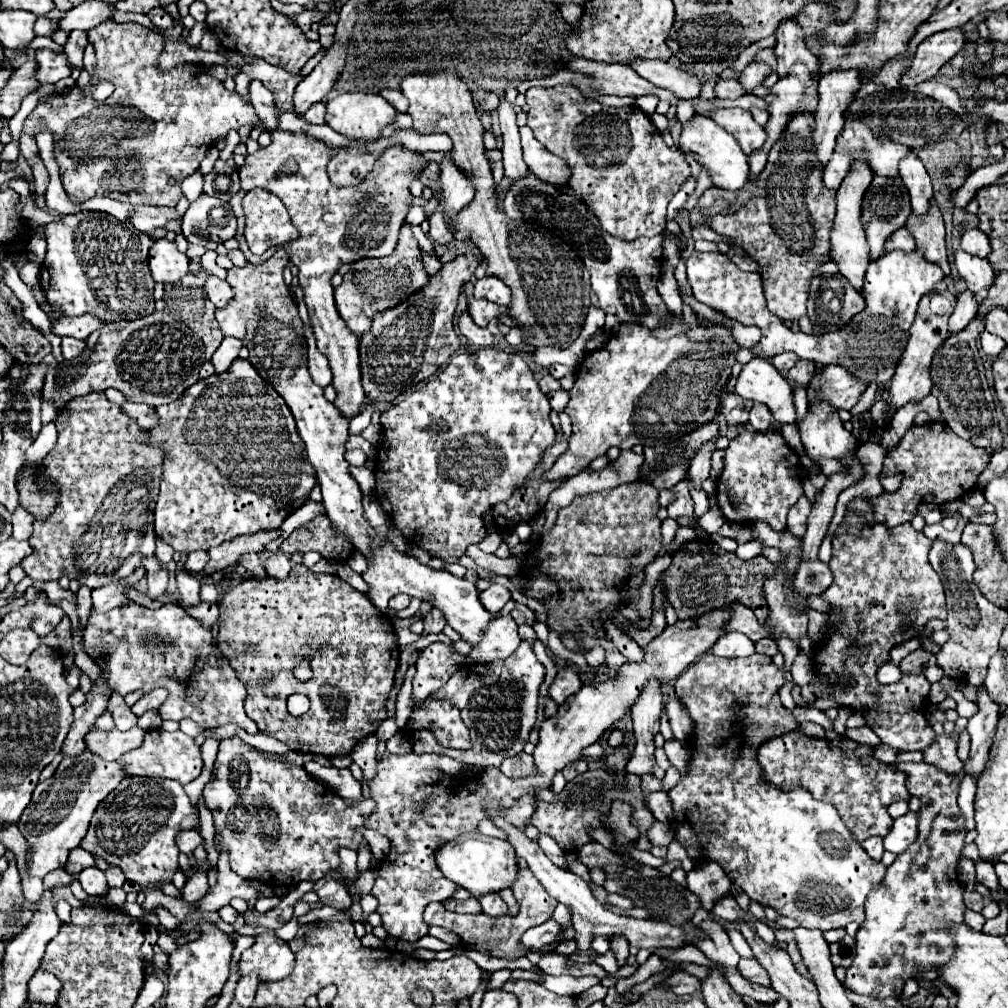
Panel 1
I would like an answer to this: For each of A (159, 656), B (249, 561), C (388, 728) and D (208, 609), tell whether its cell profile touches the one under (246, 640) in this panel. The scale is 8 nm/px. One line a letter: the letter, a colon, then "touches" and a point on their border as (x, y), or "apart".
A: touches (237, 678)
B: touches (258, 578)
C: touches (380, 724)
D: touches (218, 611)

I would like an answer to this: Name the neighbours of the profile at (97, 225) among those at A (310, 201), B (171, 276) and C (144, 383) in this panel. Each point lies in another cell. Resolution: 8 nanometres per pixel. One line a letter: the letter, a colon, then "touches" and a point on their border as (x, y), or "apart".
A: apart
B: touches (148, 264)
C: touches (130, 320)

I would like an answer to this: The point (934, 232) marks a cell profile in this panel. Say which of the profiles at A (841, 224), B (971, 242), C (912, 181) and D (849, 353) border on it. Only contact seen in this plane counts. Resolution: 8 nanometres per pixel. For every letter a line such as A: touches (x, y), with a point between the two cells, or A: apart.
A: apart
B: apart
C: touches (924, 214)
D: touches (931, 261)

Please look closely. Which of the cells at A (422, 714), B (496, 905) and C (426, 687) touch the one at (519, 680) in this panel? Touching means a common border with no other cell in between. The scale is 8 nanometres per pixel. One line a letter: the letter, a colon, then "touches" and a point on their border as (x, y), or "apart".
A: touches (461, 720)
B: apart
C: touches (449, 679)

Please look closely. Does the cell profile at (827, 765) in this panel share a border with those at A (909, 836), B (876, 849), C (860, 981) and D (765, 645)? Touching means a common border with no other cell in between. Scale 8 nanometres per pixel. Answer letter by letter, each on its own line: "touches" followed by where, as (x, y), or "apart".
A: touches (889, 829)
B: touches (872, 836)
C: touches (904, 777)
D: apart

